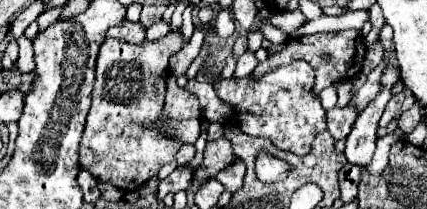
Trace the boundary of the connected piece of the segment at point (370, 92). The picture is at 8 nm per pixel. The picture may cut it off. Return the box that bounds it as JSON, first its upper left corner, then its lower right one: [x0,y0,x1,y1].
[350,59,388,111]

